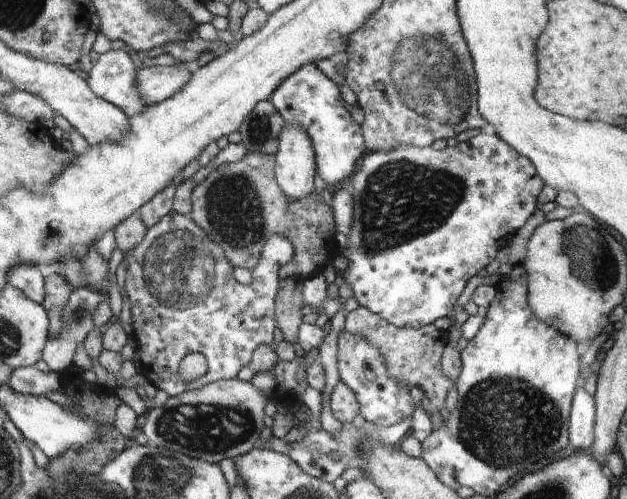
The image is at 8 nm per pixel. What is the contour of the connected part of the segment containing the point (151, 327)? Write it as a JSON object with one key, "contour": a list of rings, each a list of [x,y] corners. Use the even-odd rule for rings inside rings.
{"contour":[[[171,210],[155,225],[152,225],[136,248],[124,253],[123,263],[126,268],[126,291],[131,304],[134,325],[134,339],[141,349],[141,367],[139,373],[156,389],[163,389],[170,397],[179,396],[184,391],[199,389],[205,384],[217,380],[237,378],[241,367],[249,365],[251,355],[255,355],[260,345],[271,345],[275,323],[276,293],[280,279],[277,271],[294,254],[294,247],[288,238],[273,236],[263,249],[259,266],[252,270],[252,282],[249,287],[239,285],[233,279],[232,263],[224,249],[208,236],[208,233],[189,218]],[[199,352],[208,363],[207,372],[195,380],[183,381],[178,374],[179,363],[188,353]]]}

